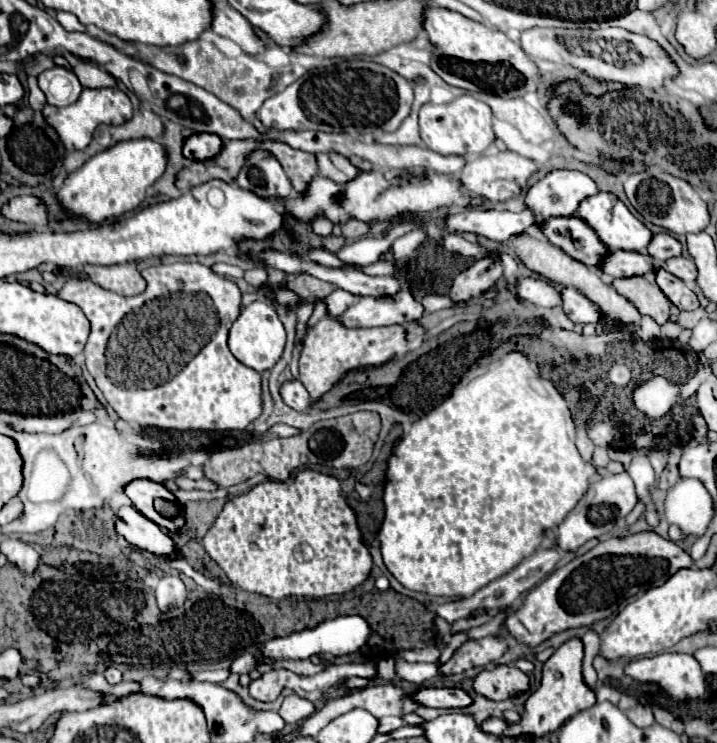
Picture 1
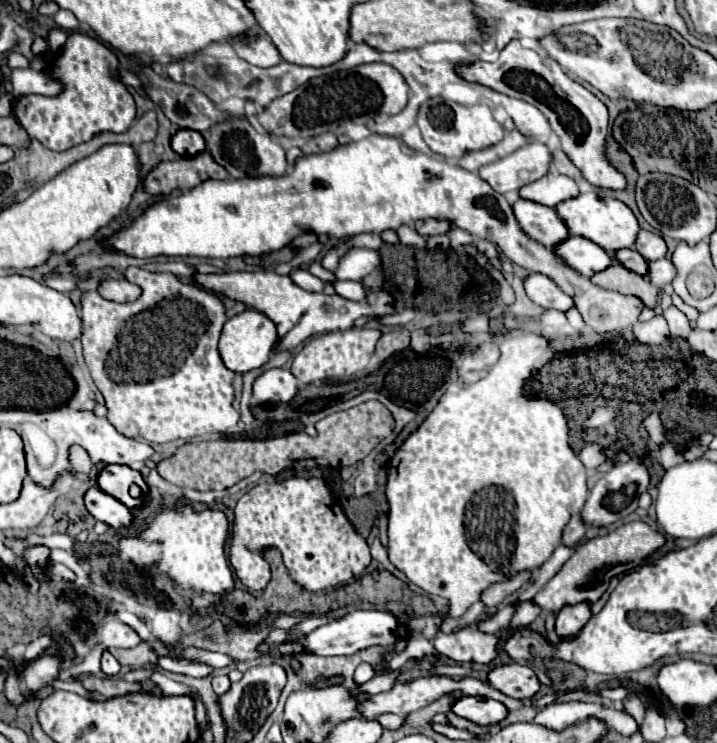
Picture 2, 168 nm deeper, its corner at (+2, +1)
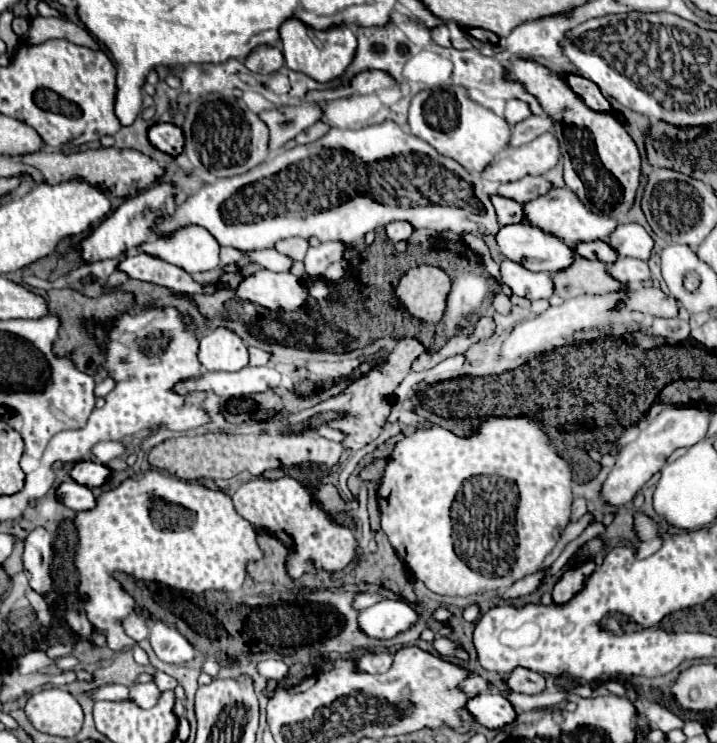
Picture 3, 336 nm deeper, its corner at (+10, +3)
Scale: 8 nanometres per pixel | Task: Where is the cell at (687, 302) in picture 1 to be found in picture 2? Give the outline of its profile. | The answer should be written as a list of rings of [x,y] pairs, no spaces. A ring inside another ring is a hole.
[[[621,249],[621,251],[615,251],[615,257],[617,257],[617,261],[621,261],[621,265],[625,265],[627,269],[645,275],[647,261],[641,259],[641,255],[637,255],[637,251],[633,251],[633,249]]]

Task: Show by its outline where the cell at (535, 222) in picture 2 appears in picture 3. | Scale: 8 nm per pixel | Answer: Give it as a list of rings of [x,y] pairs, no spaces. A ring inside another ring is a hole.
[[[491,195],[491,201],[495,205],[497,211],[497,219],[501,225],[515,225],[515,223],[523,223],[525,221],[525,213],[523,213],[523,205],[517,201],[509,201],[507,197],[501,195]]]

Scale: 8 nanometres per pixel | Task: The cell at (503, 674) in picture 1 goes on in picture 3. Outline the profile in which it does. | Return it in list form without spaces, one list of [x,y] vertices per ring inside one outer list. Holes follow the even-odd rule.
[[[517,667],[507,679],[505,683],[509,685],[511,691],[515,693],[529,693],[529,695],[535,695],[535,693],[543,693],[545,691],[545,679],[543,675],[535,673],[535,671],[529,671],[529,669],[523,669],[523,667]]]

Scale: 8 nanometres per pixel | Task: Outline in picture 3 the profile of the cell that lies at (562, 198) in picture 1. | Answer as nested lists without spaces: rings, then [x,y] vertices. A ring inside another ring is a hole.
[[[527,175],[523,179],[515,181],[515,183],[499,185],[497,193],[503,195],[503,197],[509,197],[513,201],[519,201],[519,203],[529,203],[529,201],[549,193],[551,187],[553,185],[545,177],[541,177],[541,175],[539,177],[531,177],[531,175]]]

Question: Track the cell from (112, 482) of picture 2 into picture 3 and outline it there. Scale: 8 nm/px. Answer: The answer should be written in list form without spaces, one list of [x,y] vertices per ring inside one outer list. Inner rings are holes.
[[[79,461],[71,469],[71,477],[85,487],[103,487],[111,479],[111,469],[95,461]]]

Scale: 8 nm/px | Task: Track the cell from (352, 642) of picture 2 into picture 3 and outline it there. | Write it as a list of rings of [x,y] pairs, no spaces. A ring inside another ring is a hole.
[[[385,599],[369,609],[359,611],[357,627],[373,639],[393,639],[417,623],[413,605],[399,599]]]

